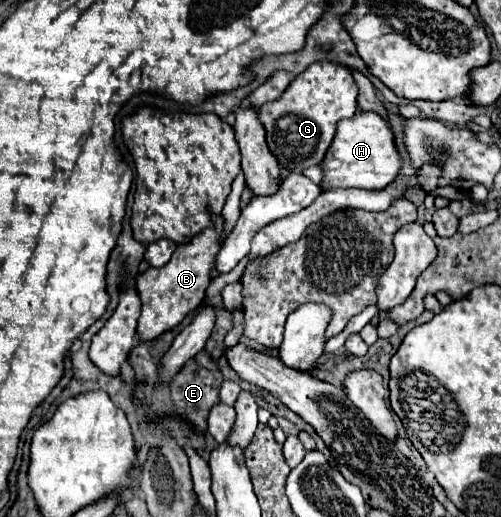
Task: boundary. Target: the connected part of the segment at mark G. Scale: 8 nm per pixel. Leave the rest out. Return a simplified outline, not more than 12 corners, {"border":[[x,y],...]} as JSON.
{"border":[[322,60],[260,106],[280,168],[320,164],[356,114],[350,68]]}

